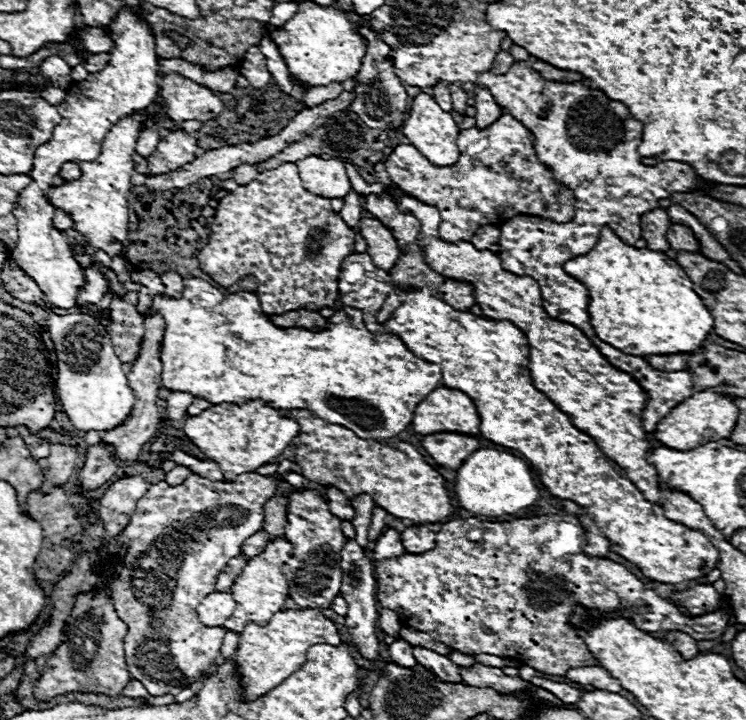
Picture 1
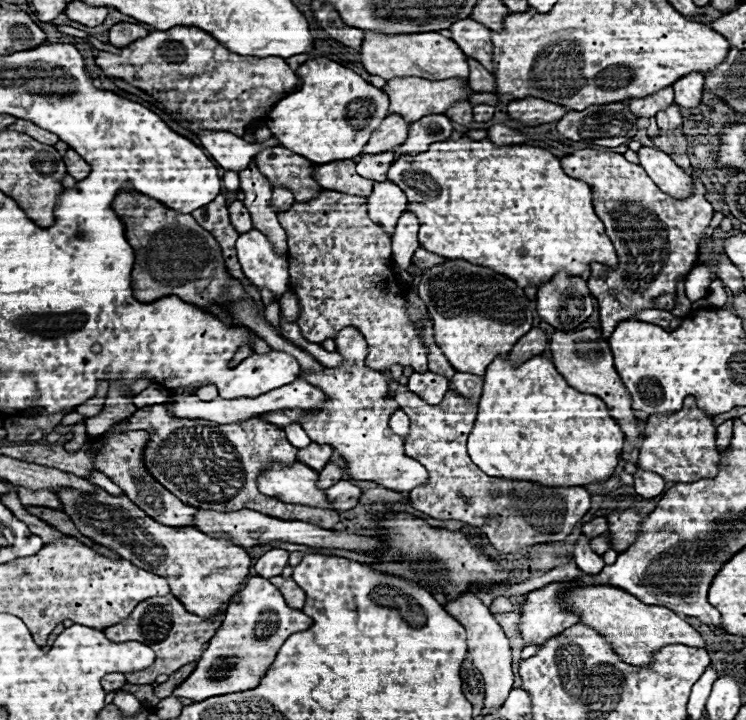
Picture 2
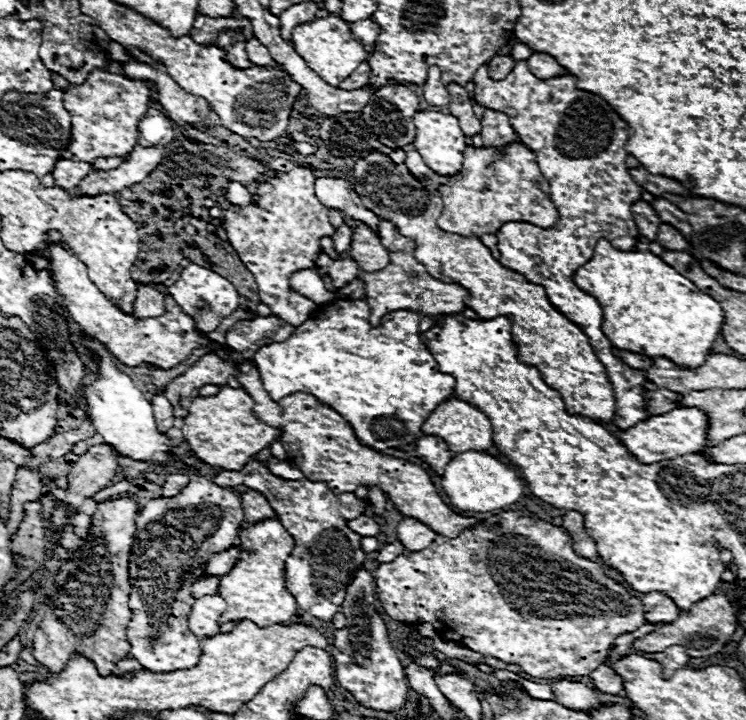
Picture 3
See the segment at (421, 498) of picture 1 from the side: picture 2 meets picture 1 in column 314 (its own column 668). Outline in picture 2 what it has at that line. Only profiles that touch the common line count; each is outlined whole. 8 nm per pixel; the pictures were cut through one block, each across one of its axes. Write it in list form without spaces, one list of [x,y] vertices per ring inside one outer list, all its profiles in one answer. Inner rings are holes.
[[[692,396],[684,400],[680,412],[674,414],[656,414],[650,416],[644,430],[644,442],[640,448],[638,466],[646,472],[654,472],[662,476],[666,482],[696,482],[702,478],[714,478],[718,472],[718,450],[716,450],[716,428],[712,426],[712,418],[706,416]]]

